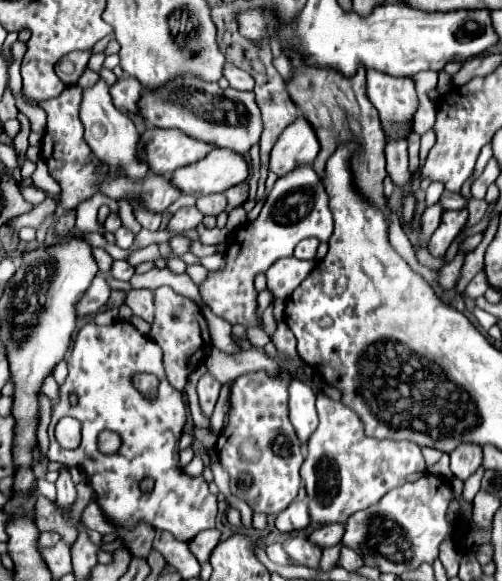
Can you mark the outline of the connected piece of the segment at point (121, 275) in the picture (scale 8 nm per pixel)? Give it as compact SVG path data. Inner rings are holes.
M113 261L113 267L109 273L119 281L129 281L131 275L135 273L135 269L127 261Z

